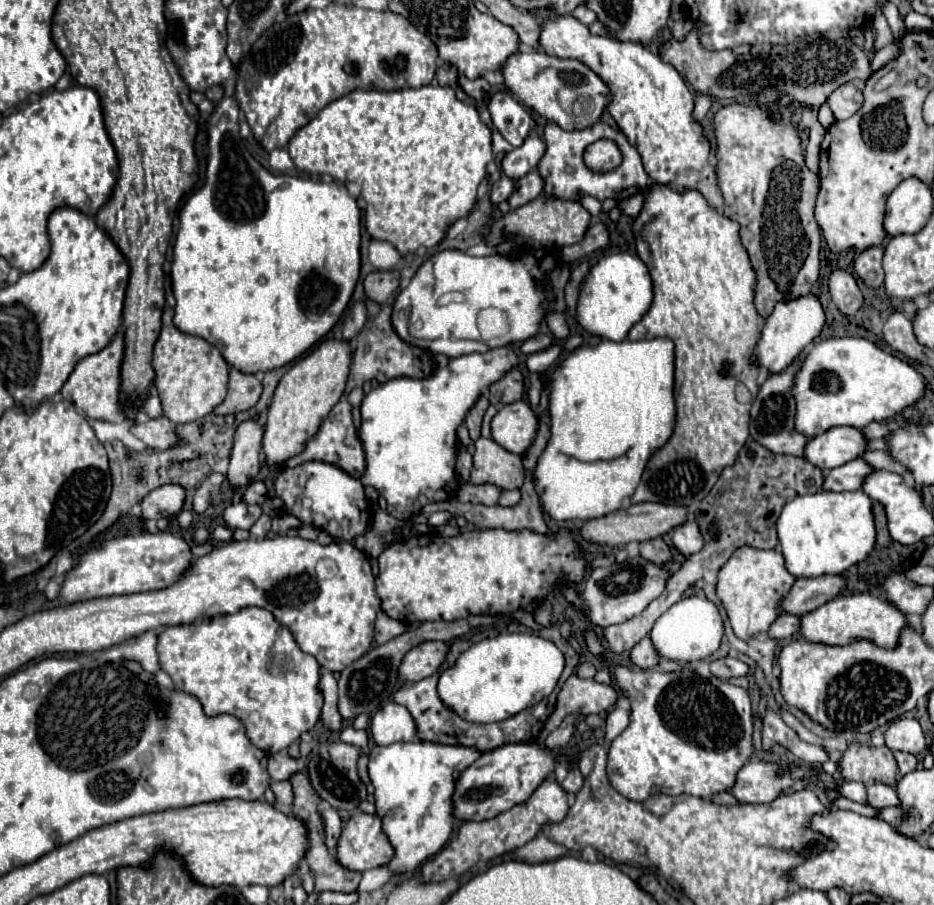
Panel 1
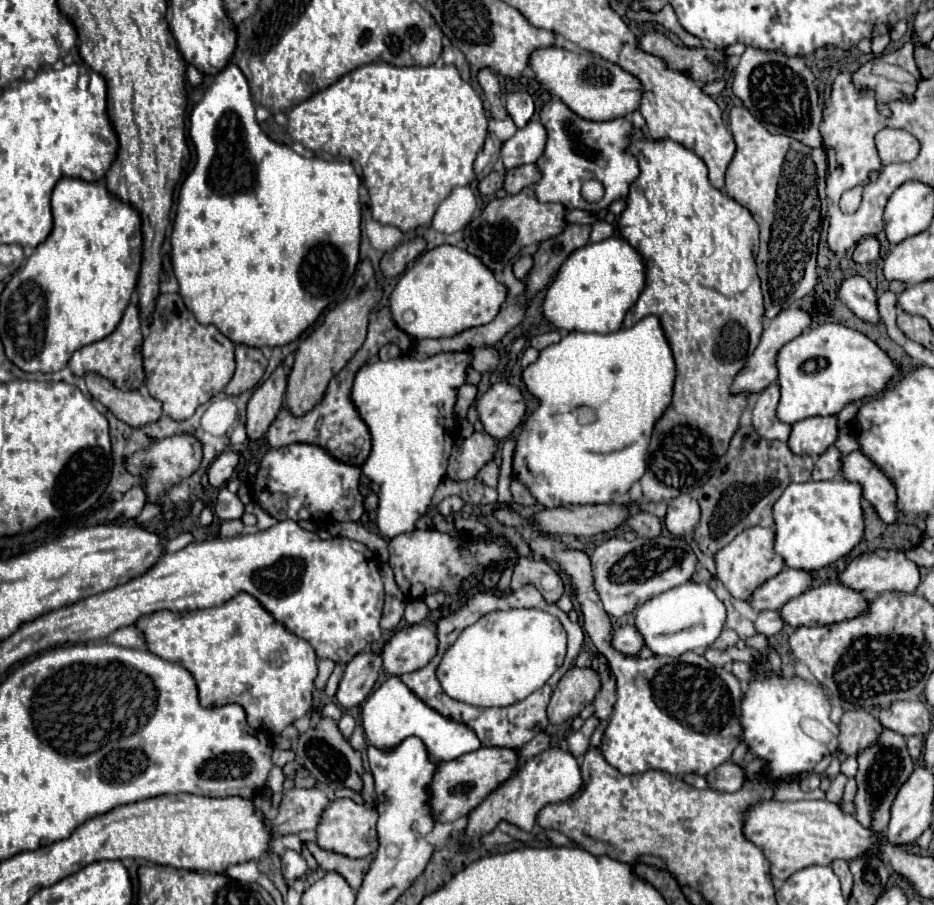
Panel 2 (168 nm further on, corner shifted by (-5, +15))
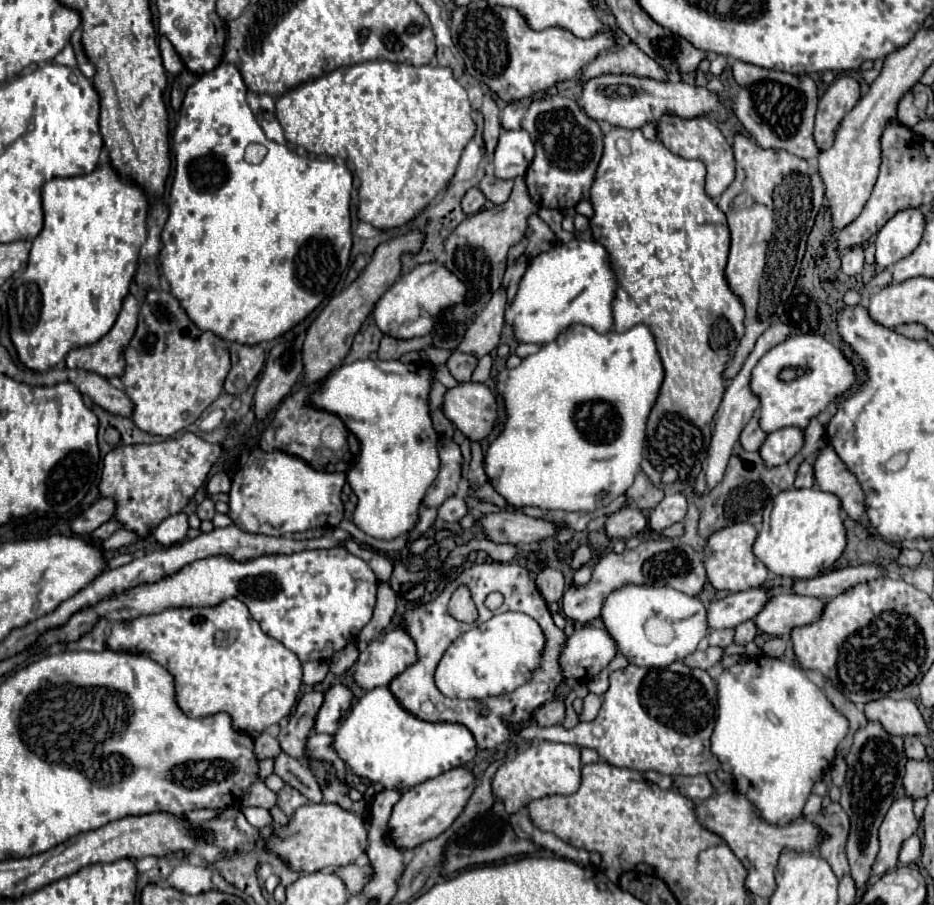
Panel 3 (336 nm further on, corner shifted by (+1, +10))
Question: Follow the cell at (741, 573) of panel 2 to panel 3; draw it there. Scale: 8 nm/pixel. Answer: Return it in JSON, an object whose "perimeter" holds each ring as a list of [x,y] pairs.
{"perimeter":[[[735,523],[731,527],[725,527],[717,533],[713,533],[707,539],[707,545],[703,549],[703,563],[707,569],[709,583],[717,591],[747,591],[753,587],[759,587],[767,581],[767,567],[753,555],[753,543],[757,537],[757,529],[751,523]]]}

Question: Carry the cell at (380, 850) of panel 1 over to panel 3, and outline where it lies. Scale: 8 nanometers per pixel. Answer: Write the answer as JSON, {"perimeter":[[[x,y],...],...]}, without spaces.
{"perimeter":[[[307,803],[299,807],[289,825],[273,829],[273,837],[267,843],[267,849],[283,857],[295,871],[319,871],[355,863],[365,847],[367,829],[363,817],[331,803]]]}

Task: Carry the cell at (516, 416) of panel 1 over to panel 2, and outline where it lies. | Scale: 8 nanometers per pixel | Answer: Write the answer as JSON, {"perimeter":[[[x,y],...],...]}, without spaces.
{"perimeter":[[[507,382],[491,384],[485,394],[475,398],[475,408],[483,430],[495,440],[509,436],[525,416],[525,402],[519,388]]]}

